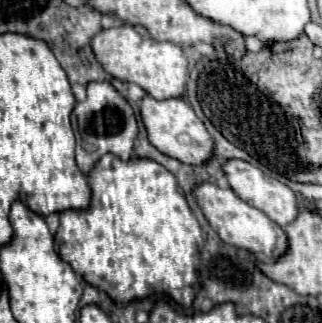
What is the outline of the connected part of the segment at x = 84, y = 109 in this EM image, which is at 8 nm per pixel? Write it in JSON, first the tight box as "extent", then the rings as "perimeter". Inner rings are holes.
{"extent":[74,82,138,174],"perimeter":[[[90,82],[86,86],[86,92],[88,92],[88,98],[84,102],[76,102],[76,106],[74,106],[74,116],[76,116],[74,134],[78,140],[76,162],[84,174],[88,174],[90,168],[106,152],[116,154],[122,160],[128,160],[132,156],[134,138],[138,134],[138,122],[136,122],[136,114],[132,110],[132,106],[118,90],[114,90],[114,86],[110,82]],[[84,144],[94,146],[94,150],[86,150]]]}

